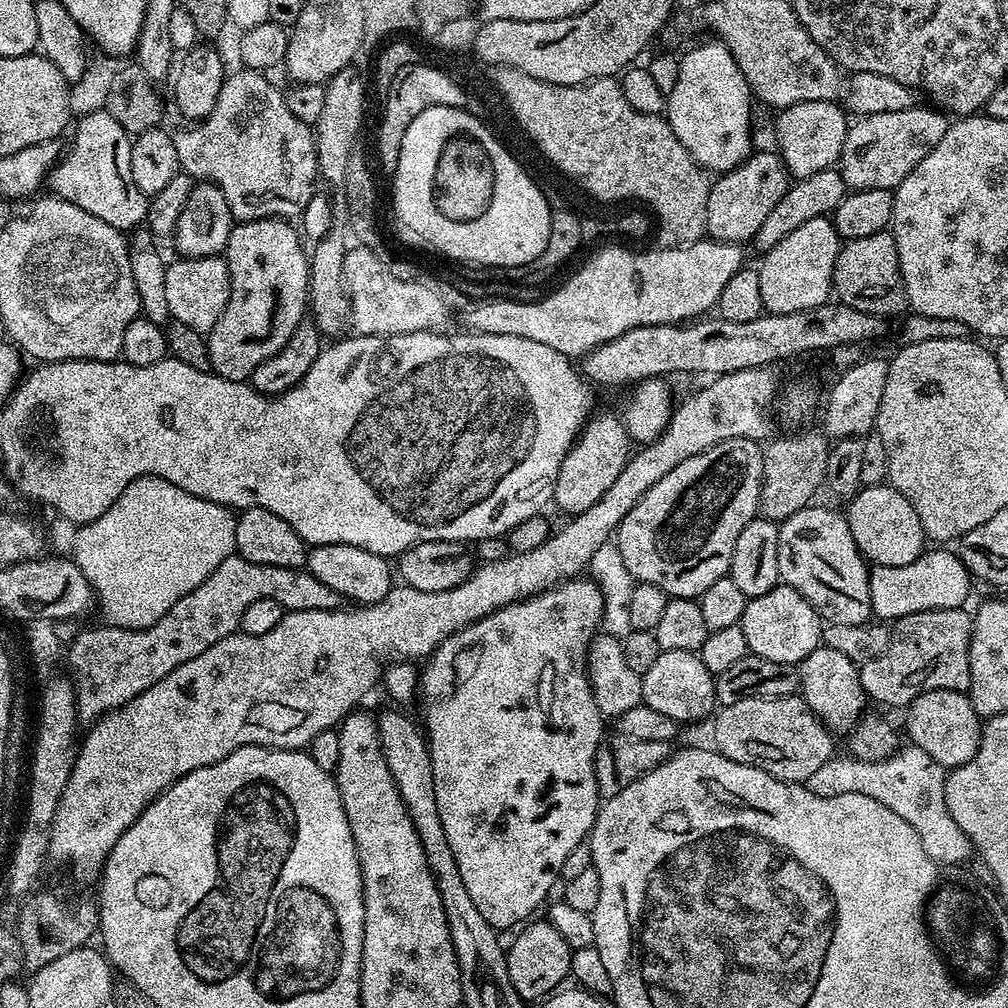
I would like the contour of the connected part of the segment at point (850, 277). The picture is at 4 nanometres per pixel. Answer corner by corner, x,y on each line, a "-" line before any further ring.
882,231
847,241
841,247
832,271
832,287
839,303
866,314
893,318
900,311
905,311
904,280
900,277
896,239
887,231

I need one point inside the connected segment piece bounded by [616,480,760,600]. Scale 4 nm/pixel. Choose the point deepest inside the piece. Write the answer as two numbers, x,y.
684,564

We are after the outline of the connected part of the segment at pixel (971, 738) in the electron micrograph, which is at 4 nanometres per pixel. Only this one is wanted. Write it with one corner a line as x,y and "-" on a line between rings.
930,690
926,694
914,698
912,703
907,705
907,712
908,736
912,739
909,741
915,747
926,750
926,754
930,754
930,758
934,758
934,762
941,764
945,770
962,766
966,762
970,762
970,758
974,758
980,745
982,718
974,710
974,706
969,702
965,693
951,692
950,690

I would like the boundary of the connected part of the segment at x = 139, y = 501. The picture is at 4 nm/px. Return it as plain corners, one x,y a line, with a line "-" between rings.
139,476
122,490
114,506
110,506
102,518
75,529
70,556
82,570
86,582
90,582
105,625
149,628
170,610
170,606
174,606
174,602
178,602
178,598
186,598
190,590
202,586
202,582
222,566
224,559
235,553
235,529
233,509
198,498
160,476

